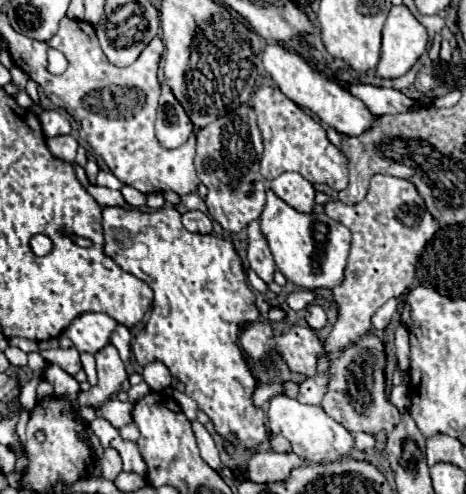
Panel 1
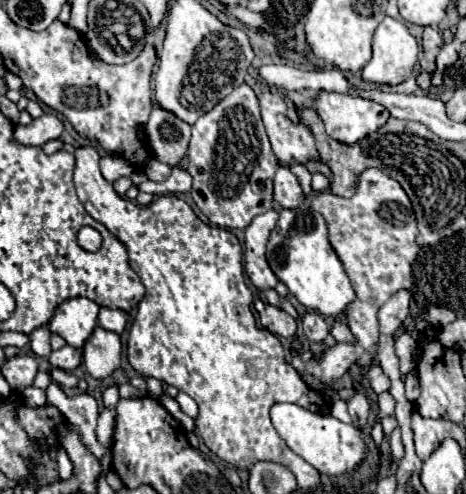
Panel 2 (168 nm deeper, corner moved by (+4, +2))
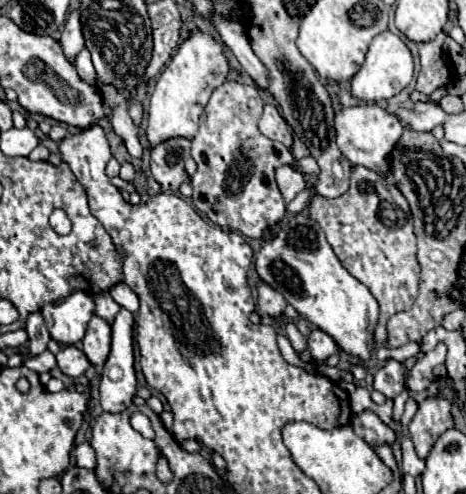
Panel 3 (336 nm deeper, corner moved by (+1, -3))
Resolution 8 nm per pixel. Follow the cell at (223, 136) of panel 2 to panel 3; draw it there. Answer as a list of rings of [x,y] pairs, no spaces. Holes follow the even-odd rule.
[[[225,81],[211,95],[211,101],[207,103],[207,109],[203,111],[203,117],[199,121],[199,133],[193,137],[191,145],[191,157],[197,163],[197,173],[191,177],[191,187],[193,187],[191,199],[195,209],[205,213],[211,223],[239,231],[241,235],[253,239],[259,239],[263,235],[263,229],[267,229],[267,225],[275,225],[285,219],[285,201],[275,183],[275,169],[279,169],[281,165],[289,165],[293,161],[291,151],[283,143],[271,141],[259,131],[257,123],[261,113],[263,113],[263,101],[255,85]]]

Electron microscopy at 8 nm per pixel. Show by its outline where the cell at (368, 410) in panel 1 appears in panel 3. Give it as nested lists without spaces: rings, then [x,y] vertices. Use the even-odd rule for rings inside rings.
[[[361,411],[361,413],[353,413],[351,415],[351,425],[353,431],[363,437],[369,445],[377,445],[377,443],[393,443],[395,441],[395,433],[371,411]]]

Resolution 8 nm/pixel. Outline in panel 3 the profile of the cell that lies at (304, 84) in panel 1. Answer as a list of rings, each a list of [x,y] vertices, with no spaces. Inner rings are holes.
[[[365,103],[357,107],[341,107],[335,113],[335,131],[337,131],[337,147],[339,151],[353,163],[363,165],[367,169],[375,169],[379,173],[387,173],[387,153],[395,147],[395,141],[401,137],[403,125],[399,117],[375,103]]]

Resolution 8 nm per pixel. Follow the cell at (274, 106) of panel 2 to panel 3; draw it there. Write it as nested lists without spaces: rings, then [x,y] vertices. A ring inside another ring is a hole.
[[[265,105],[263,117],[259,121],[259,129],[261,129],[261,133],[265,137],[281,141],[289,151],[293,149],[293,131],[287,125],[287,121],[279,115],[279,111],[277,111],[275,105]]]

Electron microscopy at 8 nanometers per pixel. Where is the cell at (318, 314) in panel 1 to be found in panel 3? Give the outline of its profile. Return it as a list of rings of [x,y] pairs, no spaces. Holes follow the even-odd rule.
[[[313,329],[307,343],[309,343],[309,351],[315,359],[327,359],[329,355],[337,353],[337,343],[333,341],[333,337],[329,337],[321,329]]]

